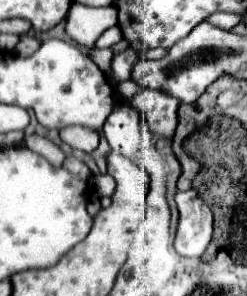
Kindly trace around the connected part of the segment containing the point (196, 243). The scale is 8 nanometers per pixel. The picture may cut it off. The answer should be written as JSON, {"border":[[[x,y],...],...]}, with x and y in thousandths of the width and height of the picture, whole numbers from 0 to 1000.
{"border":[[[794,642],[721,649],[713,655],[713,703],[721,703],[721,784],[704,811],[704,838],[729,865],[818,865],[858,804],[858,716],[834,682],[802,662]]]}

